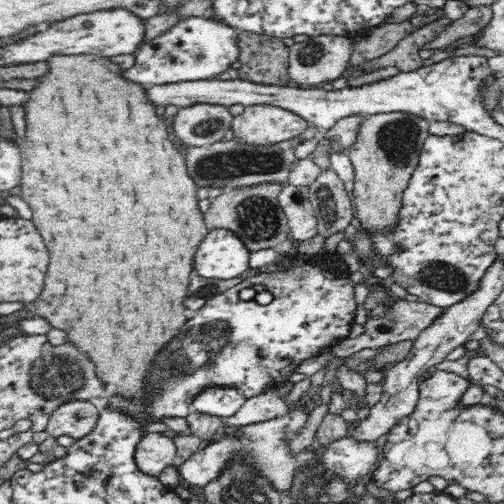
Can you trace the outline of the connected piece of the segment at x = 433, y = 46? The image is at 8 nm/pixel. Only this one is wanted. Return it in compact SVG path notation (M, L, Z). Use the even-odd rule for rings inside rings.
M479 5L469 7L467 13L461 19L455 20L448 24L440 33L440 36L434 36L432 42L421 46L426 50L437 51L438 48L444 48L460 38L473 36L486 28L486 25L492 20L493 12L488 5Z

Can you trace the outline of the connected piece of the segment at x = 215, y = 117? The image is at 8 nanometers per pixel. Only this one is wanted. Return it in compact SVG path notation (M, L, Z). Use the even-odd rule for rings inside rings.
M200 102L181 107L172 119L175 138L184 145L210 146L222 141L233 121L229 106Z

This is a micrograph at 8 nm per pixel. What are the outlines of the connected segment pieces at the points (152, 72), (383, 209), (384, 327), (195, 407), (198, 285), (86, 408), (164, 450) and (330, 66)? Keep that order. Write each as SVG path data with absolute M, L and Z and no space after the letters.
M215 14L188 16L179 20L172 28L164 30L160 36L139 46L135 63L123 74L126 78L143 84L165 85L186 81L205 81L218 78L222 72L230 70L230 64L238 61L242 54L239 46L238 30L226 24Z
M401 112L369 115L362 121L356 142L349 148L355 179L350 196L357 219L366 232L393 236L400 220L402 197L418 166L428 132L428 121Z
M402 299L395 304L389 306L389 311L384 315L377 315L367 320L366 332L362 336L357 338L346 338L338 344L333 346L330 358L335 357L348 357L350 354L356 354L364 348L379 348L380 346L386 346L388 344L394 344L396 342L402 342L404 340L417 339L424 330L428 330L445 311L445 308L439 306L430 305L424 302L407 302Z
M211 388L204 390L194 402L190 403L190 412L204 413L215 417L231 417L247 399L232 388Z
M198 274L192 276L190 288L188 288L188 296L184 306L190 310L198 310L206 301L214 296L224 294L226 290L233 288L239 284L243 276L233 278L232 280L215 281L207 278L198 278Z
M76 401L60 405L47 424L47 433L54 438L70 436L76 440L91 433L99 419L100 407L95 401Z
M152 432L146 433L138 442L135 459L144 474L157 477L166 467L173 466L176 453L177 448L172 436Z
M320 35L307 41L296 42L289 46L290 56L287 73L292 82L300 86L320 86L322 82L333 81L346 74L346 64L353 52L349 37L336 35Z

